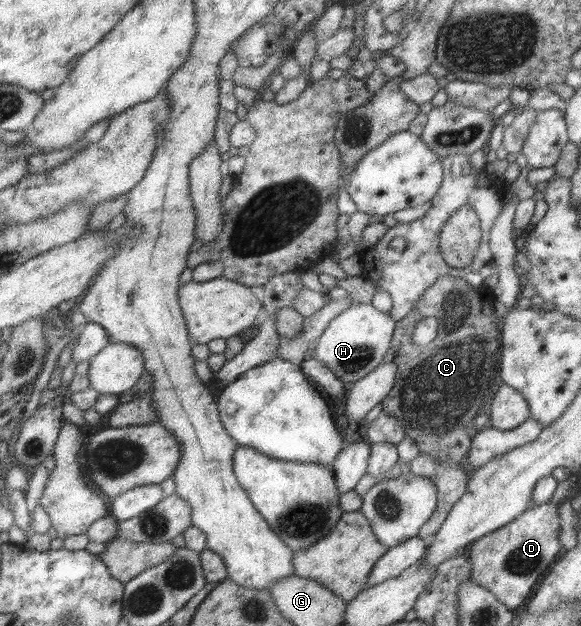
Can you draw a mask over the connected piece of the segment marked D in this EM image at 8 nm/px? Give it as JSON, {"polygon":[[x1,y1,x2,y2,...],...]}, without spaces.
{"polygon":[[549,501,532,506,508,525,475,539,468,549,469,579,487,589,510,610,524,606,536,583,564,552,558,539,561,529,558,507,552,506]]}

